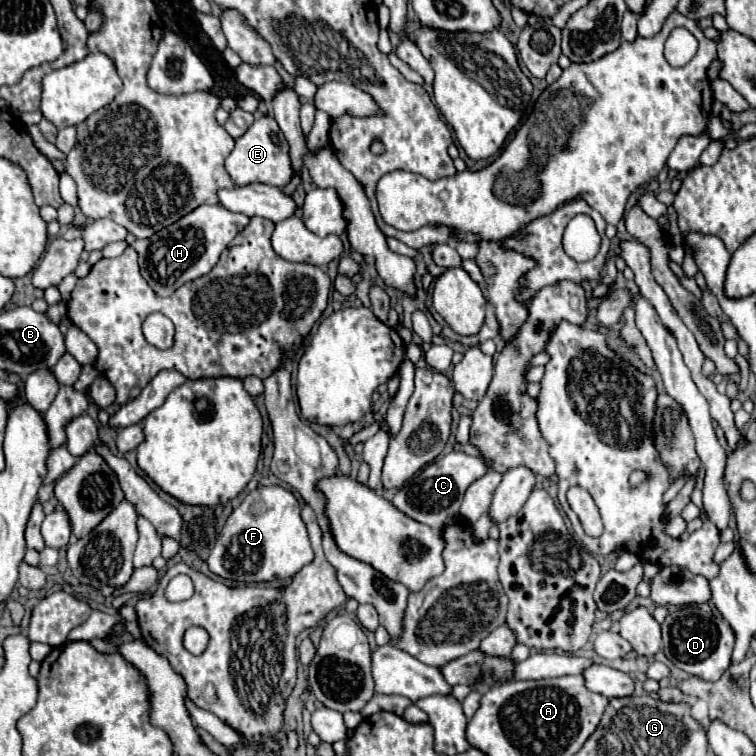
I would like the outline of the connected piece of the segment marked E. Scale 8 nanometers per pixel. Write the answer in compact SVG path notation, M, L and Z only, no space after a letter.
M264 115L254 121L254 125L236 139L234 151L226 159L226 171L232 177L236 187L244 187L250 183L266 183L274 187L286 187L292 181L292 161L288 155L288 141L280 131L274 117Z

